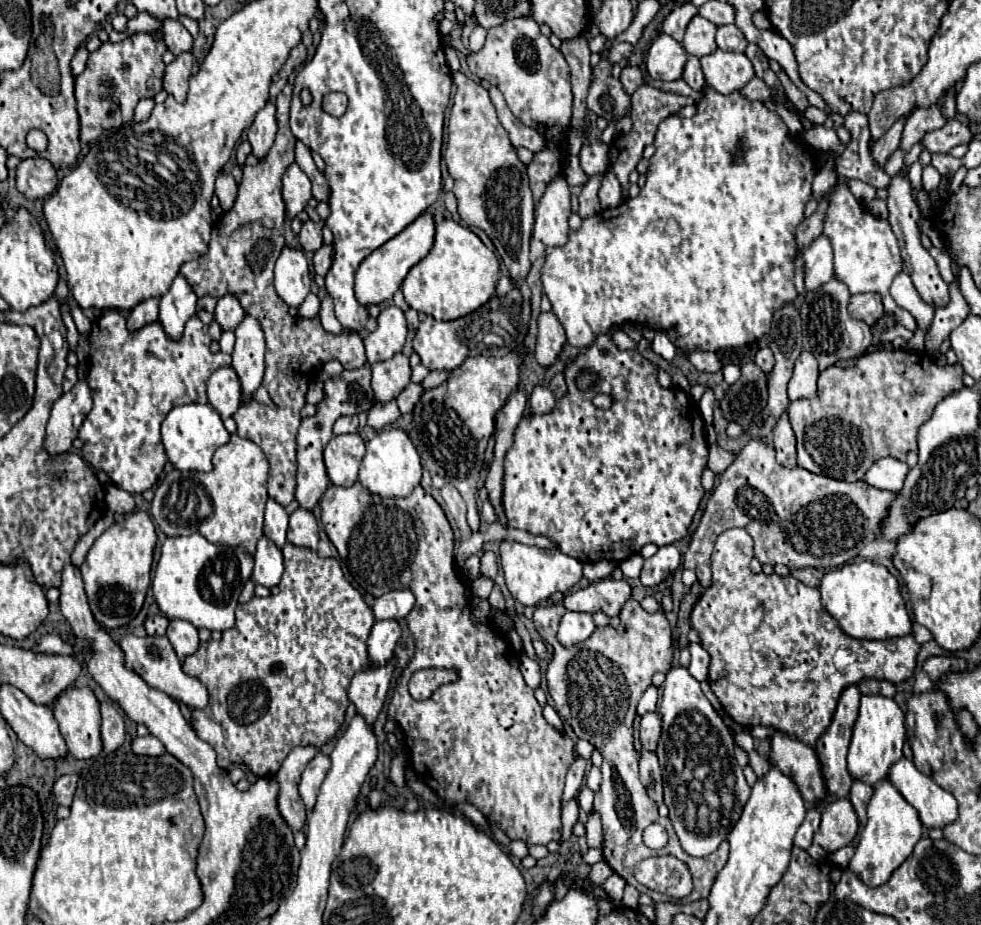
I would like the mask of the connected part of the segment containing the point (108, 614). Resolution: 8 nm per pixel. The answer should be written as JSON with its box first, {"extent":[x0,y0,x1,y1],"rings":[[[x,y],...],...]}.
{"extent":[80,511,156,629],"rings":[[[134,511],[126,515],[124,523],[114,523],[110,529],[106,529],[88,549],[80,573],[84,579],[90,609],[98,623],[106,629],[118,629],[138,615],[150,587],[154,545],[156,529],[152,519],[142,511]]]}

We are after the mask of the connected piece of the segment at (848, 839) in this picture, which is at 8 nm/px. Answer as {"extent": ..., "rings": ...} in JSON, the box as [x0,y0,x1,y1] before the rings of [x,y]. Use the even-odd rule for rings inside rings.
{"extent":[814,799,858,853],"rings":[[[838,799],[830,803],[822,811],[822,823],[818,833],[814,835],[814,843],[818,843],[828,853],[834,853],[852,843],[858,831],[858,817],[848,799]]]}

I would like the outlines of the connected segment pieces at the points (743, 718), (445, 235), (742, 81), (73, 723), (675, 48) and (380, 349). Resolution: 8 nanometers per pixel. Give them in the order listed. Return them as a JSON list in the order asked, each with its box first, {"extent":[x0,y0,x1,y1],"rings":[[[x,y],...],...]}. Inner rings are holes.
[{"extent":[690,529,920,747],"rings":[[[728,529],[718,535],[712,553],[712,585],[702,593],[692,609],[690,623],[700,635],[700,645],[710,653],[708,683],[722,703],[724,711],[740,725],[754,727],[766,725],[786,733],[810,747],[816,745],[818,737],[832,723],[840,693],[862,679],[886,679],[900,683],[912,677],[916,667],[916,653],[920,645],[912,635],[886,639],[886,641],[860,641],[848,637],[836,623],[836,619],[822,607],[820,591],[804,585],[794,575],[764,575],[750,571],[753,558],[753,539],[744,529]],[[840,647],[856,647],[860,661],[856,671],[838,671],[832,663],[832,655]]]},{"extent":[402,219,500,321],"rings":[[[444,219],[436,225],[432,251],[418,261],[402,281],[402,293],[412,309],[432,315],[436,321],[452,321],[476,311],[494,295],[498,271],[500,263],[496,255],[478,235],[452,219]]]},{"extent":[700,49,754,95],"rings":[[[716,49],[714,53],[700,57],[700,65],[706,85],[722,95],[742,89],[754,77],[754,67],[744,53],[726,53]]]},{"extent":[54,687,102,760],"rings":[[[90,687],[62,693],[56,701],[54,717],[70,755],[87,760],[102,751],[100,709]]]},{"extent":[646,33,688,81],"rings":[[[666,33],[658,35],[648,49],[648,59],[646,59],[646,69],[652,79],[662,79],[662,81],[674,81],[682,77],[684,63],[688,55],[684,47],[668,37]]]},{"extent":[362,305,408,363],"rings":[[[388,305],[378,315],[378,329],[368,333],[362,339],[364,347],[366,347],[368,363],[388,361],[390,357],[400,353],[404,347],[406,335],[408,335],[408,329],[406,329],[404,313],[398,307]]]}]

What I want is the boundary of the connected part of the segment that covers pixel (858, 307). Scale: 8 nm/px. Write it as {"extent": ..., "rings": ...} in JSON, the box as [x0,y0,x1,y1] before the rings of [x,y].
{"extent":[848,293,884,327],"rings":[[[860,293],[854,295],[850,301],[848,311],[852,313],[852,317],[868,323],[870,327],[884,315],[884,307],[882,307],[882,297],[878,293]]]}

